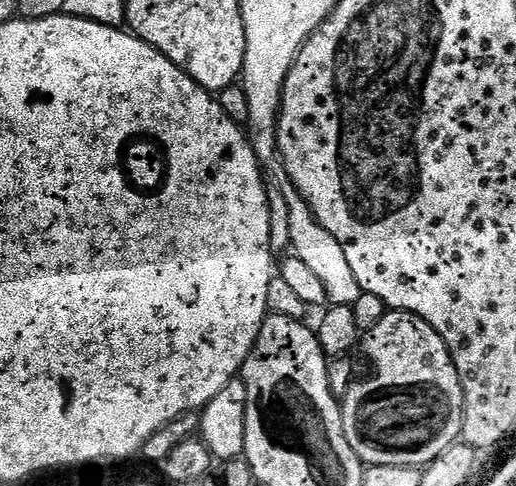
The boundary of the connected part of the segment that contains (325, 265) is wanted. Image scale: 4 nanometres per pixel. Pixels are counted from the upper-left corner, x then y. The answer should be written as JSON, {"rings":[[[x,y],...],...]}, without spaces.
{"rings":[[[284,178],[279,181],[278,187],[285,195],[290,212],[290,238],[291,251],[306,267],[326,286],[326,294],[333,305],[352,305],[358,302],[361,290],[358,286],[358,278],[354,278],[354,270],[350,270],[350,262],[346,262],[346,254],[342,254],[342,246],[338,246],[338,238],[330,234],[316,220],[316,215],[305,202],[304,195],[292,185],[291,180]]]}

